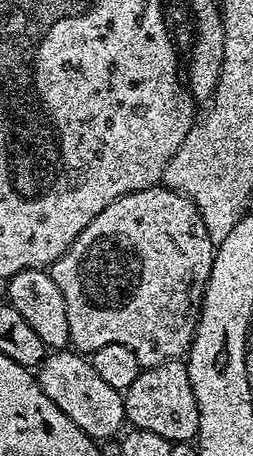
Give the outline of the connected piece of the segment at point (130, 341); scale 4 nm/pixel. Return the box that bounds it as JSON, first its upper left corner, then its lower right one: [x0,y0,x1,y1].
[50,184,214,368]

